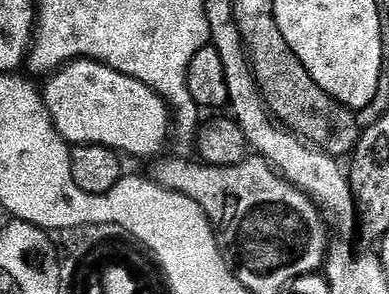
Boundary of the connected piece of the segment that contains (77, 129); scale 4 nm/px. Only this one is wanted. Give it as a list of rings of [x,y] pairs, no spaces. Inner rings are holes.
[[[75,60],[59,69],[57,72],[49,75],[50,83],[44,86],[44,97],[46,99],[46,107],[50,113],[50,118],[54,121],[54,127],[61,132],[62,137],[67,143],[79,144],[82,146],[107,146],[113,150],[121,152],[123,155],[135,154],[138,158],[150,158],[161,155],[162,150],[166,146],[166,137],[172,134],[172,110],[166,105],[166,101],[150,86],[145,86],[140,80],[136,80],[132,76],[122,74],[119,70],[113,70],[111,66],[106,66],[102,62],[92,62],[89,60]]]

